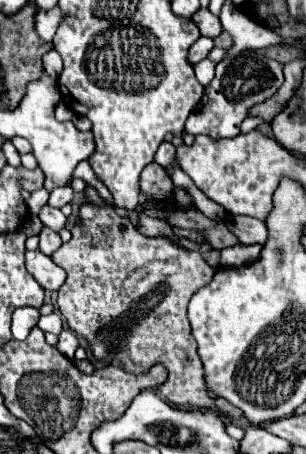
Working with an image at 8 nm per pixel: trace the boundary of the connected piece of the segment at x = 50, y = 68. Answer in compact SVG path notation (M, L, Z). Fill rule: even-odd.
M50 50L46 56L44 56L44 72L50 76L50 78L58 78L60 72L62 72L62 58L58 56L56 50Z

